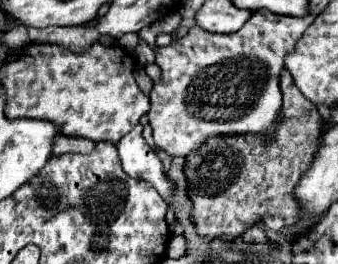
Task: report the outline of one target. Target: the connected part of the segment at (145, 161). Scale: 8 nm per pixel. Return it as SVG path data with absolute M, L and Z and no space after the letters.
M137 125L125 139L119 141L119 159L123 165L123 171L133 177L133 179L143 179L149 181L159 195L171 205L171 195L173 195L173 185L167 181L163 173L161 159L155 155L155 151L145 143L141 137L141 125Z

